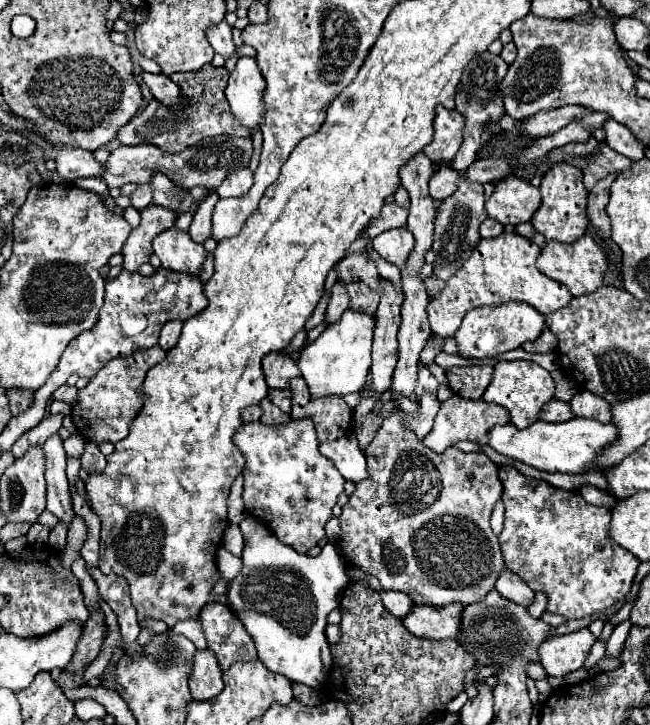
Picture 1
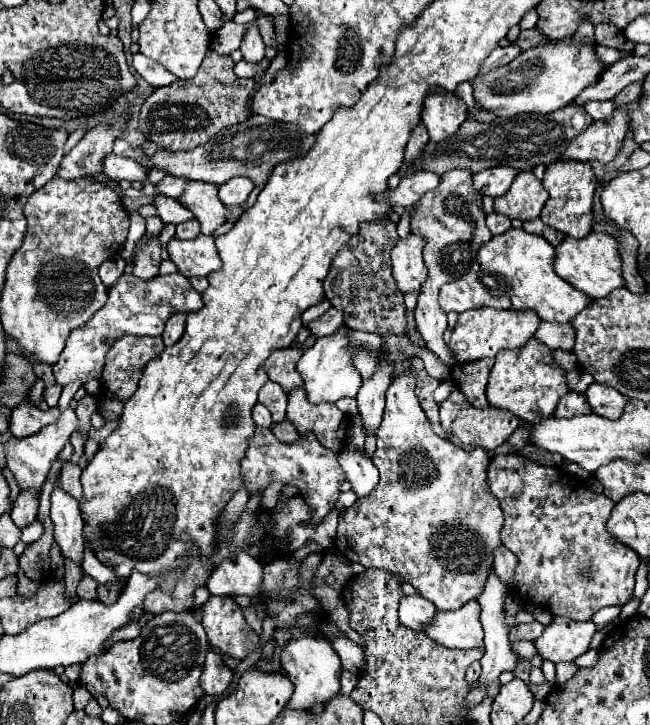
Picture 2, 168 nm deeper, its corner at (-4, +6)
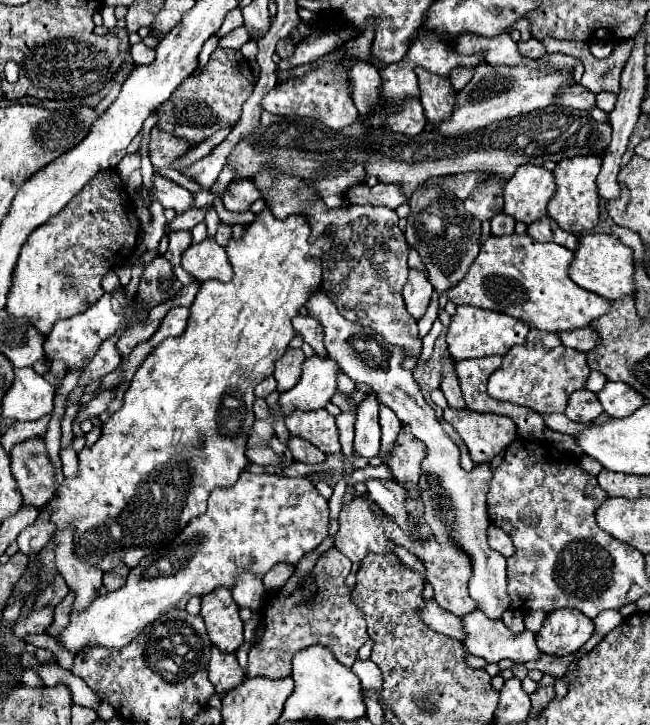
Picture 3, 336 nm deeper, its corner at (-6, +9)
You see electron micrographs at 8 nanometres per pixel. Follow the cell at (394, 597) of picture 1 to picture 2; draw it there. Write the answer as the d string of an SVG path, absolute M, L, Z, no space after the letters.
M412 595L412 597L402 597L398 613L400 613L400 621L406 627L410 627L414 631L424 631L426 623L430 623L434 619L438 609L434 607L432 601L424 599L422 595Z

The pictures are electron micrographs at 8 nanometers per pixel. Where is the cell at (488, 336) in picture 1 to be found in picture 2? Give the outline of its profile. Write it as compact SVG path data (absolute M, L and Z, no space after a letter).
M470 309L458 315L456 327L450 337L450 351L458 363L494 357L500 349L516 349L534 337L540 321L532 311L498 311L498 309Z

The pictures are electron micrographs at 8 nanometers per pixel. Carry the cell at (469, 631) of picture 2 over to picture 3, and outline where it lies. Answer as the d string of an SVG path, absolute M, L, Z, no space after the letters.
M480 610L462 616L462 626L466 632L464 648L468 642L468 652L484 658L486 662L500 662L510 658L514 662L530 662L540 656L536 648L536 636L530 630L522 634L512 634L502 620L488 620Z

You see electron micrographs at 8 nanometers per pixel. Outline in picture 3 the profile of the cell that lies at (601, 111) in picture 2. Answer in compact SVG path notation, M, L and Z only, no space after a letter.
M572 84L560 90L560 94L556 96L556 104L578 110L592 110L596 108L596 94L588 92L588 88L584 88L582 84Z

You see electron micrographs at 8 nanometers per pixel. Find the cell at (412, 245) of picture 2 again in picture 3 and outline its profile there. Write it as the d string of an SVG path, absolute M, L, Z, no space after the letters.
M410 268L408 272L408 282L402 290L402 296L404 296L404 302L406 302L406 310L416 318L420 320L430 304L430 296L432 296L434 288L432 284L428 282L426 274L422 270L416 270L416 268Z

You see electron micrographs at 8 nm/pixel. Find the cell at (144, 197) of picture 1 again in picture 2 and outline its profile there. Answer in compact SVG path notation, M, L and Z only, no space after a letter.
M168 175L168 177L164 177L164 179L158 183L158 189L162 191L162 195L166 195L166 197L172 197L172 199L178 199L178 197L184 193L184 189L186 189L186 183L188 183L188 179L182 179L182 177L172 177L172 175Z

